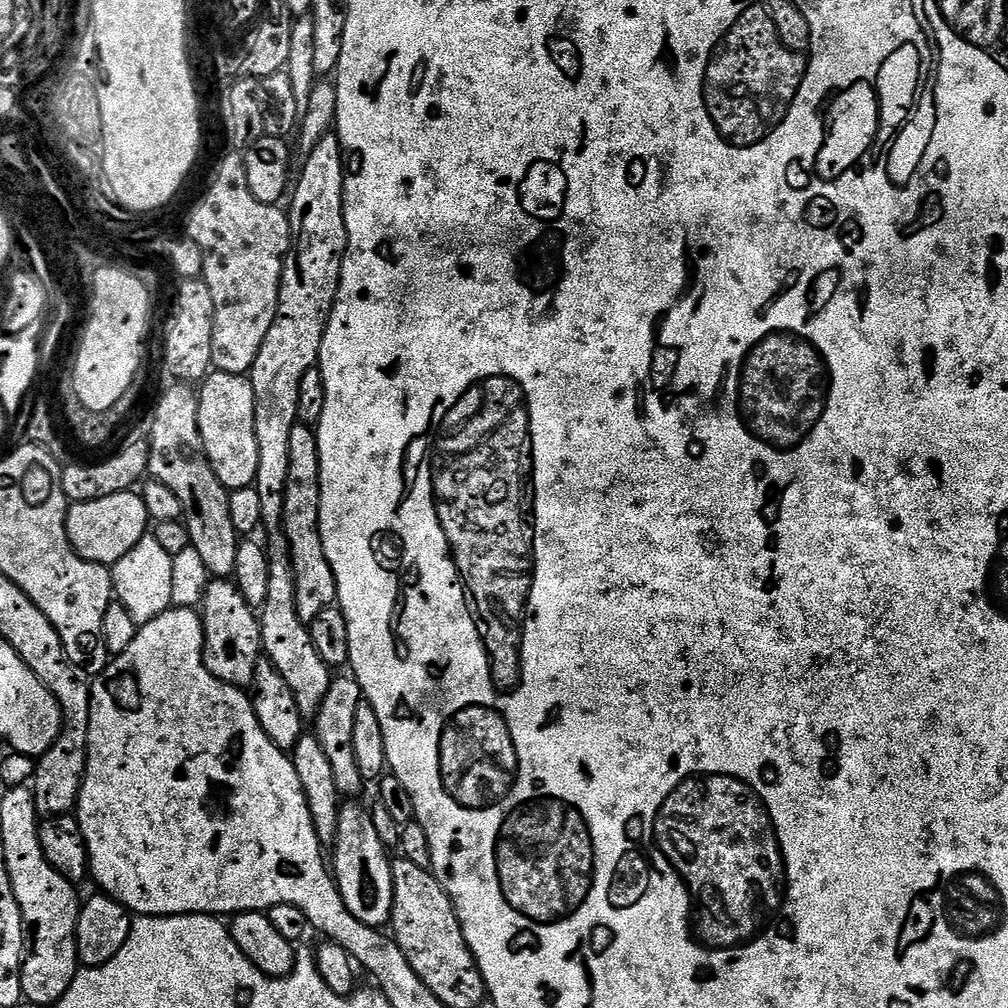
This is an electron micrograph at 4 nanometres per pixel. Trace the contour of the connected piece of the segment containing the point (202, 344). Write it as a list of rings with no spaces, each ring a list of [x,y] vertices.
[[[203,278],[181,279],[179,283],[172,313],[164,328],[164,364],[177,381],[200,382],[213,371],[214,298],[210,298],[210,286],[206,286]]]

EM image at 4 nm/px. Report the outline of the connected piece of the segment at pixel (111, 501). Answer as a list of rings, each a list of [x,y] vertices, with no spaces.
[[[129,490],[110,494],[110,498],[98,498],[94,502],[72,504],[68,510],[67,525],[68,541],[83,560],[111,566],[130,554],[134,546],[138,546],[138,542],[149,531],[150,521],[143,495]]]

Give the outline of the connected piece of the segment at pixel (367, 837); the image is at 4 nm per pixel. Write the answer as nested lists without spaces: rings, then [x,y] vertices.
[[[360,802],[345,803],[340,809],[340,825],[334,845],[334,875],[350,914],[366,926],[380,930],[391,921],[394,910],[392,860],[389,849],[385,848],[382,838],[378,838],[378,830],[374,830],[371,811],[356,803]]]

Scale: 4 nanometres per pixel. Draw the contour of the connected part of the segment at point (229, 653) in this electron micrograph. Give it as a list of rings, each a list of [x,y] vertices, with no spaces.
[[[216,578],[209,583],[202,601],[204,621],[204,665],[214,678],[241,690],[247,689],[255,681],[256,667],[262,659],[260,647],[260,617],[246,602],[246,598],[236,589],[235,583],[228,578]]]

